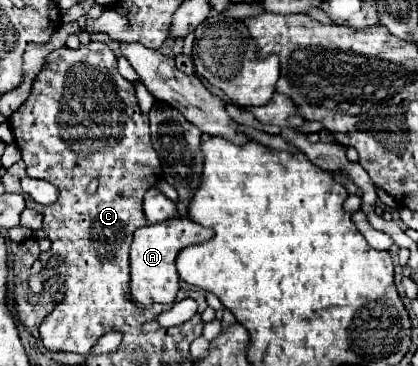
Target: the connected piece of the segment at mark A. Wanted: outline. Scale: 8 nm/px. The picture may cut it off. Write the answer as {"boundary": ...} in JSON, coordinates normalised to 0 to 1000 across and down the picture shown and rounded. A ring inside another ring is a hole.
{"boundary":[[[445,590],[330,623],[311,672],[311,814],[340,836],[359,836],[368,825],[416,825],[431,792],[431,754],[416,721],[426,689],[455,667],[493,661],[502,645],[512,645],[502,623],[469,612]]]}

